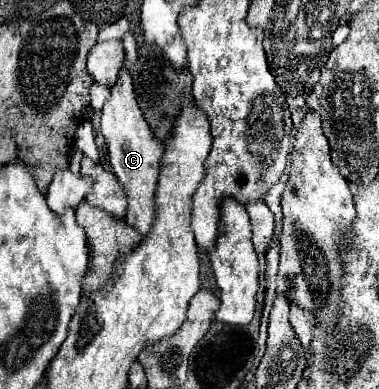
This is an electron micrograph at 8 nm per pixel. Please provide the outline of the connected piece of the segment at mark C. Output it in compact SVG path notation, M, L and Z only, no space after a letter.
M123 66L119 70L119 78L115 86L111 86L111 96L103 104L101 110L101 134L107 140L109 148L109 162L113 168L113 174L117 176L119 184L125 190L125 196L129 200L127 208L127 218L125 222L141 232L141 236L147 236L153 220L155 220L155 188L157 188L157 178L161 170L161 156L163 156L163 146L153 138L151 130L147 128L147 122L141 114L141 108L135 98L133 90L133 78L129 70Z

